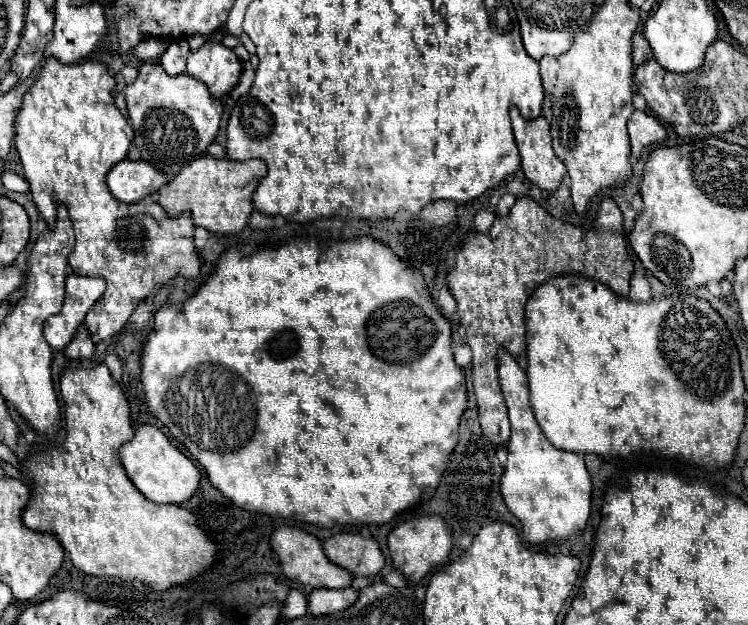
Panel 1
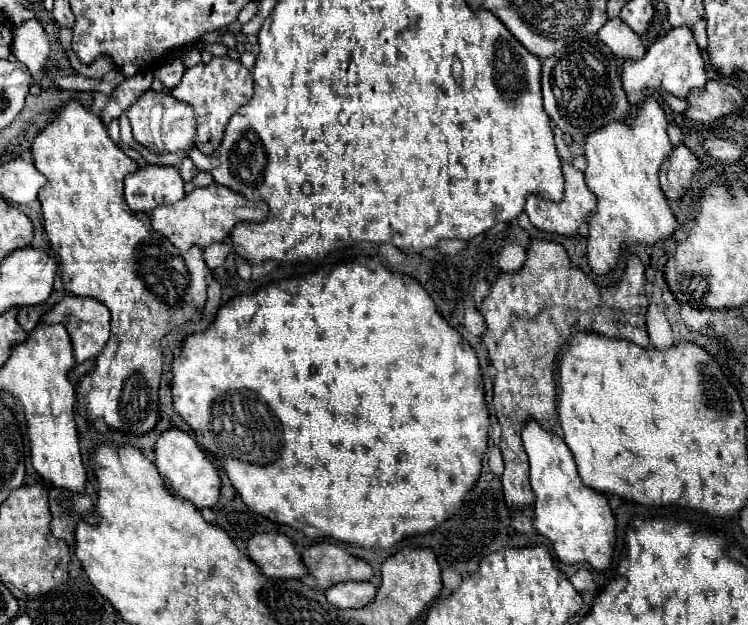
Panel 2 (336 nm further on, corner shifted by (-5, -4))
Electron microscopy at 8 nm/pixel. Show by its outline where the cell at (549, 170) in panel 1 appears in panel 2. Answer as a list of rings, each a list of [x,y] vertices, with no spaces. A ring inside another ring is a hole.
[[[563,161],[563,175],[565,175],[563,199],[555,203],[555,201],[547,201],[543,197],[537,197],[537,195],[529,195],[527,203],[525,203],[525,213],[529,215],[531,223],[537,229],[543,229],[543,231],[549,231],[549,233],[559,233],[559,235],[573,235],[573,233],[577,233],[579,225],[583,221],[587,221],[587,215],[595,207],[595,195],[585,185],[583,173],[579,169],[575,169],[569,161]]]

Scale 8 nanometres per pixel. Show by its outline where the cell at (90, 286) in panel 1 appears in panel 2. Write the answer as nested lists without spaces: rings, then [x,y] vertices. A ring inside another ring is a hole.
[[[65,295],[63,301],[59,301],[49,313],[45,313],[45,323],[63,323],[69,331],[71,345],[73,345],[73,357],[77,363],[83,363],[85,359],[97,357],[101,349],[105,347],[109,339],[109,309],[91,297],[77,297],[77,295]]]

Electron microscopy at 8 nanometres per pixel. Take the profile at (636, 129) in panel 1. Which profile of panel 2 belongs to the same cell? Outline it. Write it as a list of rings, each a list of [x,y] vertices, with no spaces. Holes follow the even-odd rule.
[[[685,145],[673,147],[671,155],[663,161],[659,169],[659,181],[663,193],[669,199],[679,199],[691,187],[691,179],[697,173],[697,169],[699,161]]]

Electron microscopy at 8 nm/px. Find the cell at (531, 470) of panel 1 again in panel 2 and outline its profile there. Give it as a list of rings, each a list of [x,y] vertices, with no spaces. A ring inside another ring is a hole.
[[[529,419],[521,435],[529,455],[531,489],[535,493],[533,527],[553,543],[553,551],[563,563],[587,563],[591,569],[605,571],[615,543],[615,517],[607,497],[581,483],[573,455],[557,433],[545,431],[535,419]]]

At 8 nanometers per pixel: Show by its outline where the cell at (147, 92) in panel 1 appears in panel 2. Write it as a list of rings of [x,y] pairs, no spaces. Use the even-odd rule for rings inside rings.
[[[145,91],[129,109],[127,117],[131,121],[133,139],[153,153],[177,153],[189,151],[195,147],[197,135],[197,117],[191,105],[185,101],[177,101],[169,91]]]

